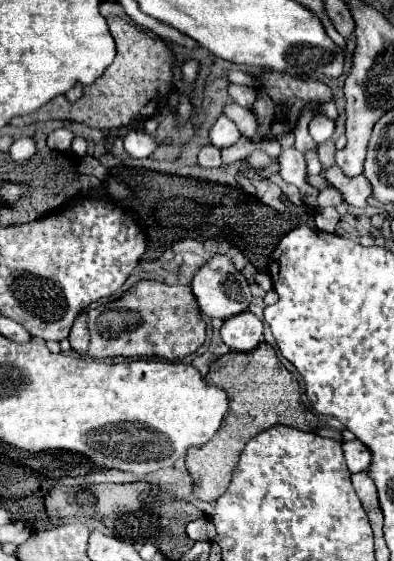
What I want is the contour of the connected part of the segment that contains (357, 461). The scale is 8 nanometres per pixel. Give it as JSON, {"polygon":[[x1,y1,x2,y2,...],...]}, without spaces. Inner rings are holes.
{"polygon":[[345,441,343,443,343,455,347,461,347,467,351,473,359,473,365,471,371,463,371,453,369,449,361,443,361,441]]}

